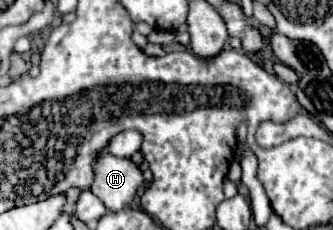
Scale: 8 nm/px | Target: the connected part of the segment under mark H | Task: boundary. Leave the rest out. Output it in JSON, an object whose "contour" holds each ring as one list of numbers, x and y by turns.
{"contour":[[103,149,95,153,91,191,107,205,109,211,127,207,143,183,143,173,129,157,117,157]]}

